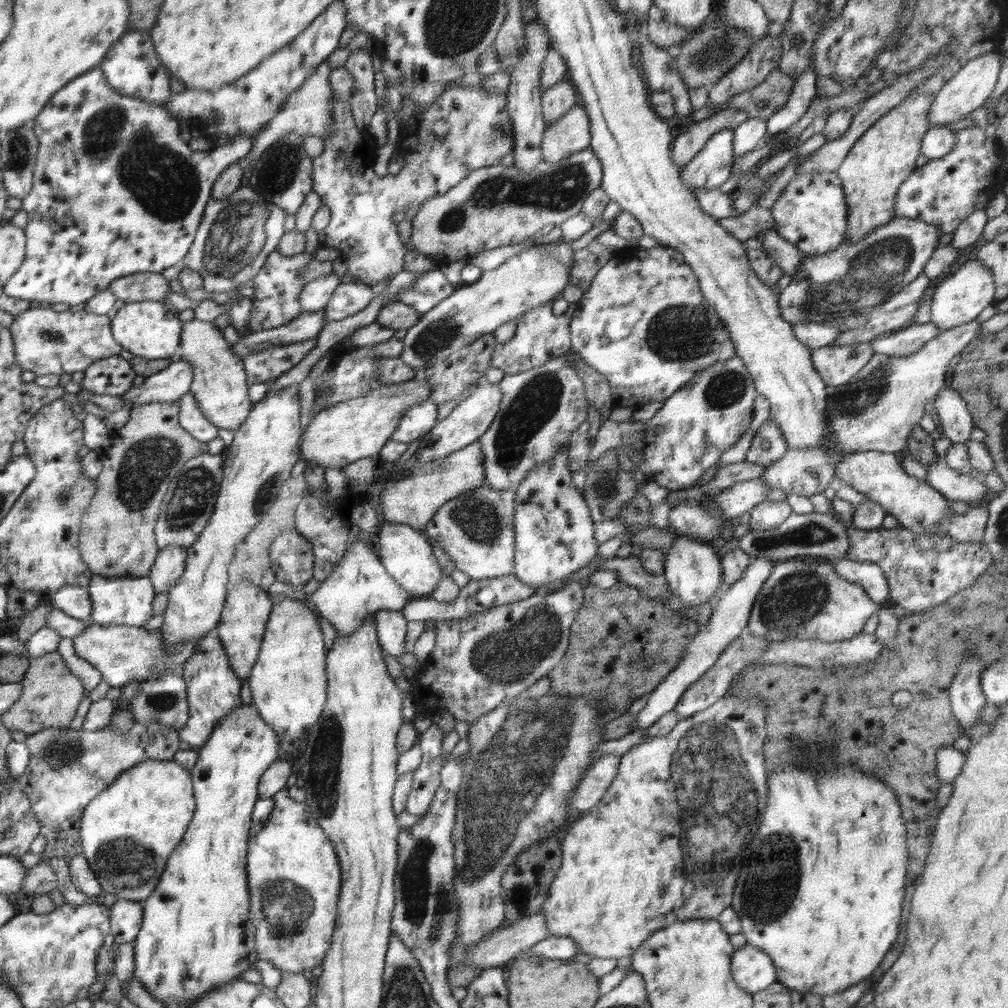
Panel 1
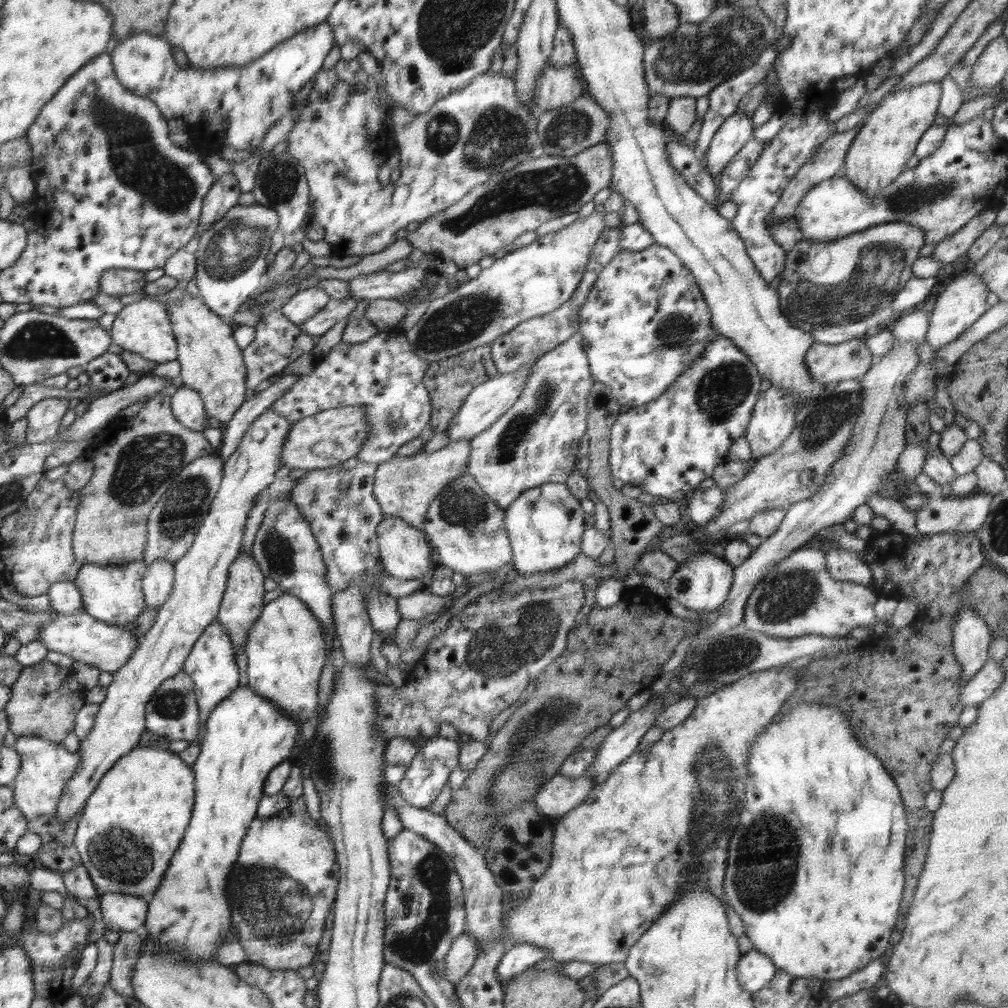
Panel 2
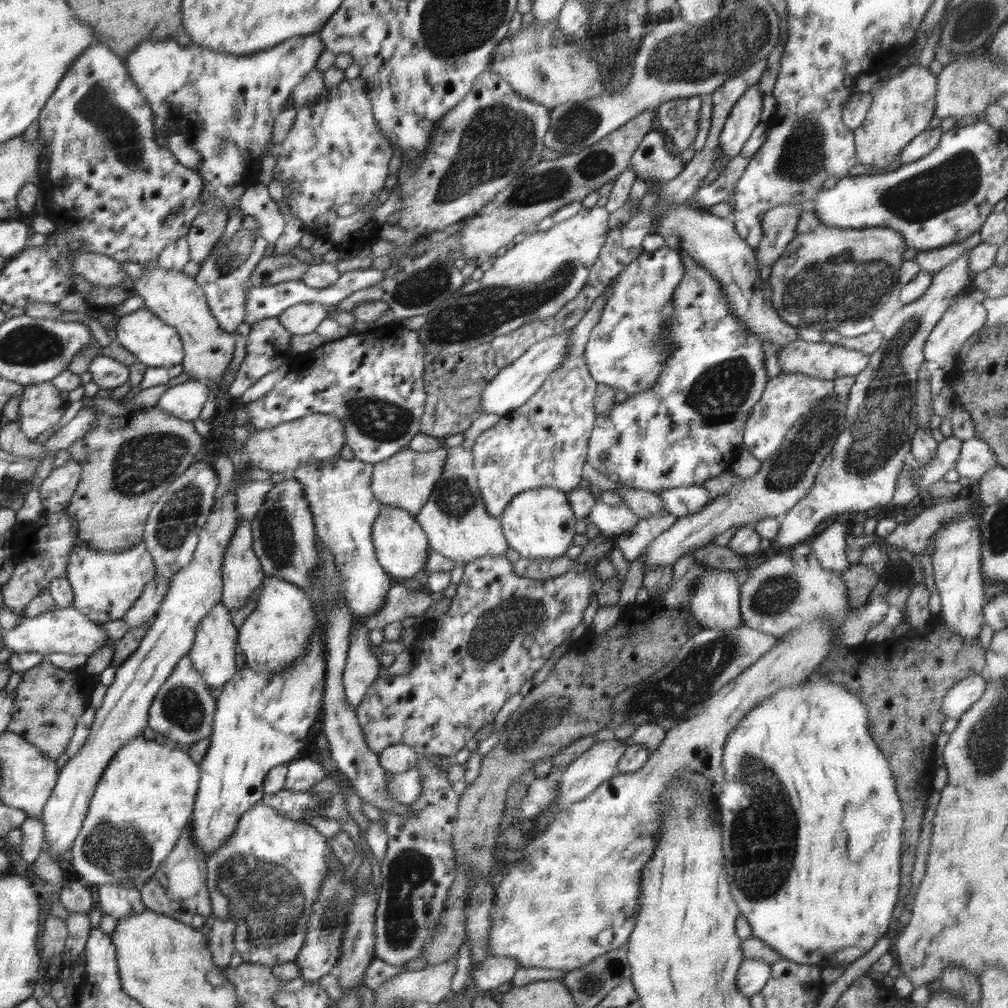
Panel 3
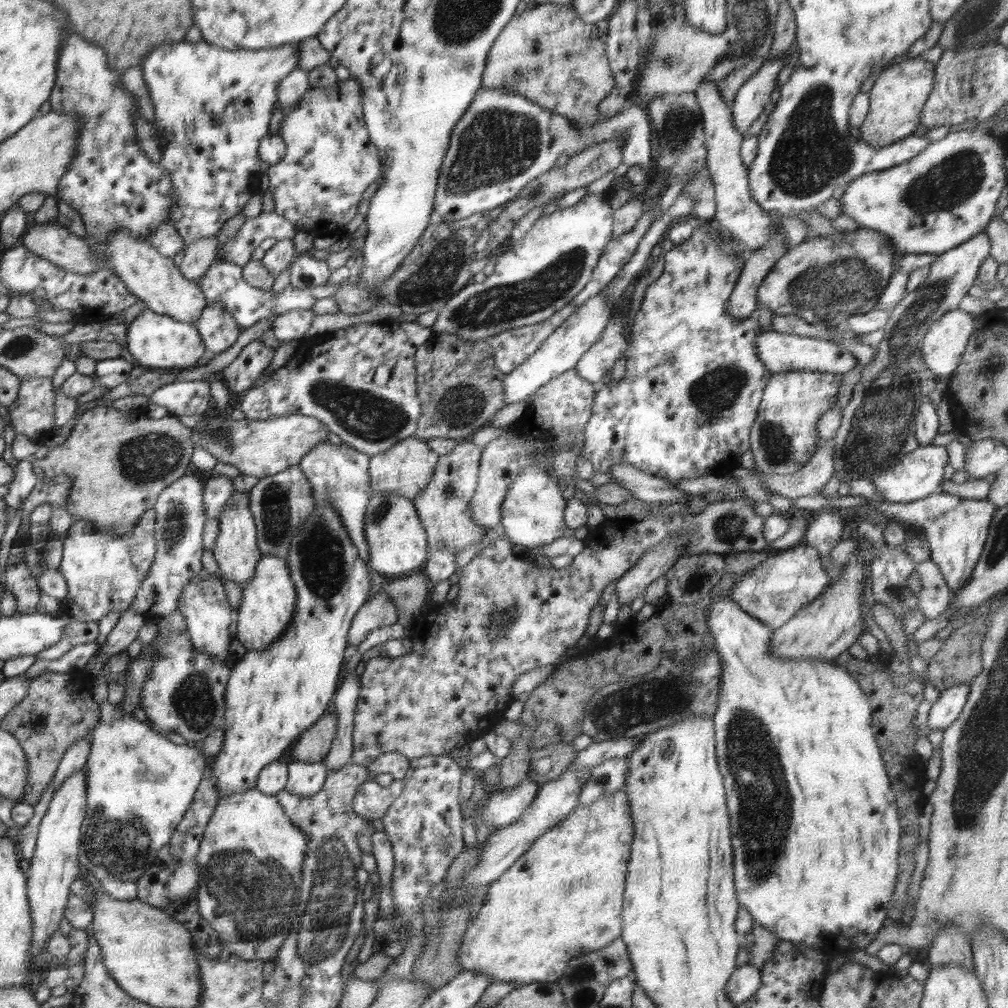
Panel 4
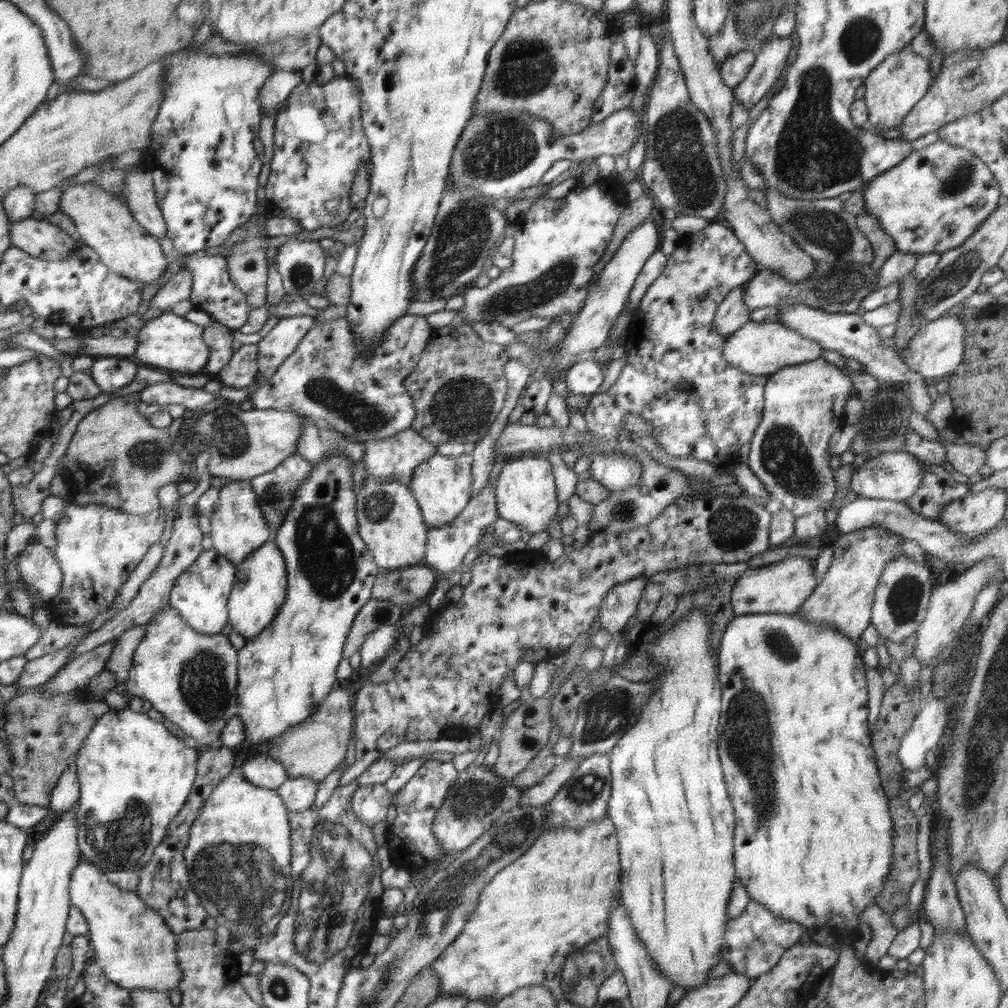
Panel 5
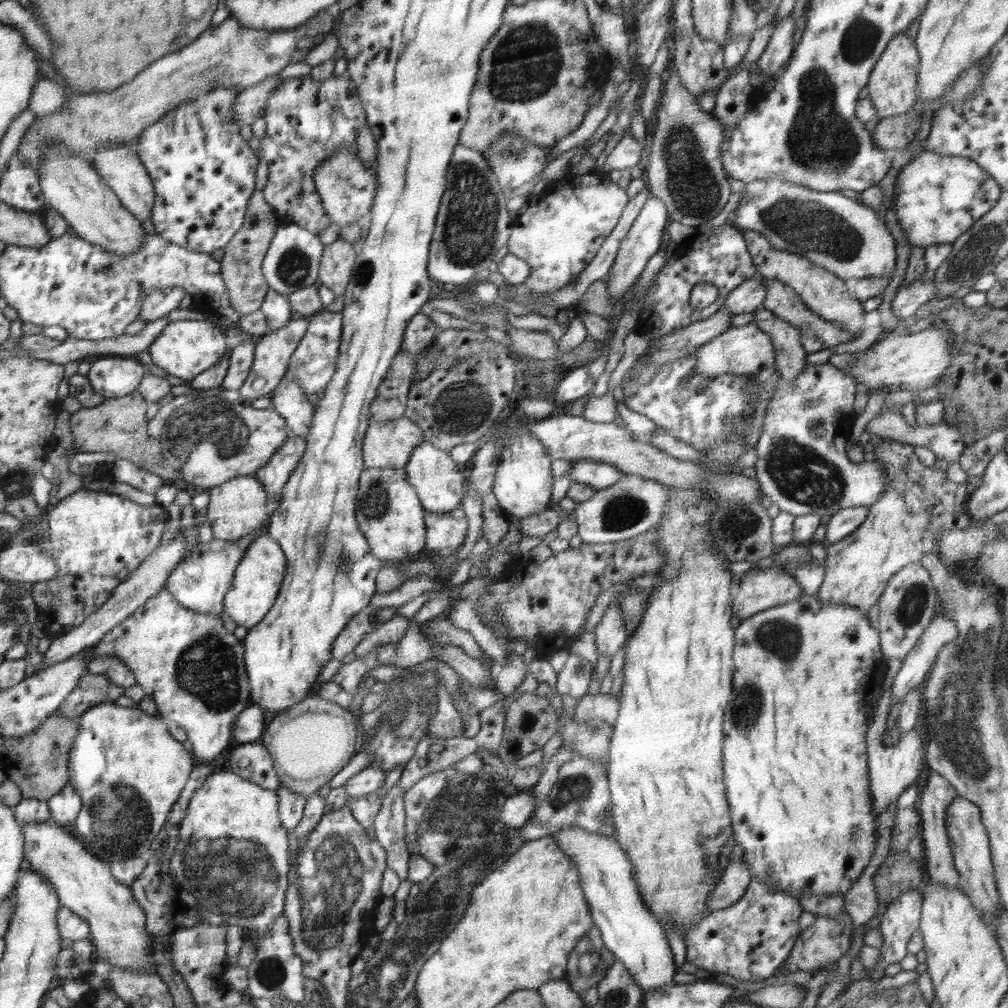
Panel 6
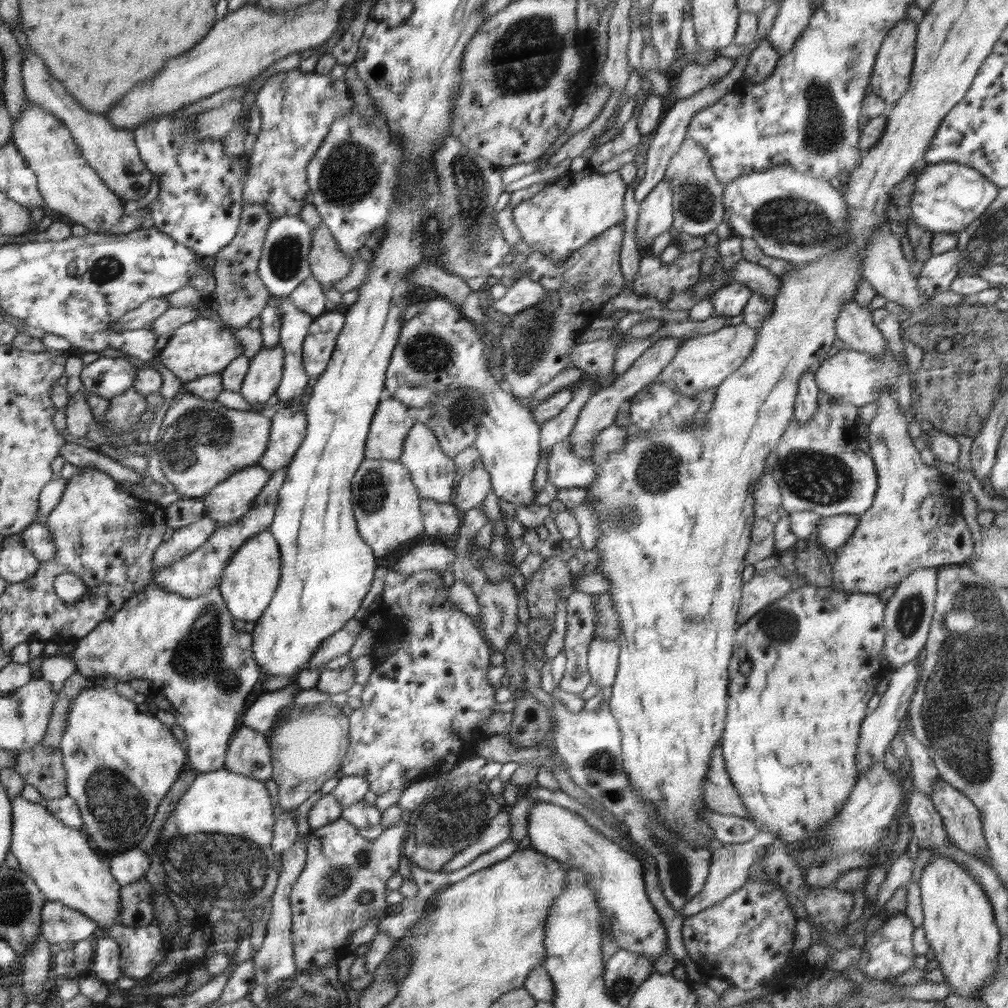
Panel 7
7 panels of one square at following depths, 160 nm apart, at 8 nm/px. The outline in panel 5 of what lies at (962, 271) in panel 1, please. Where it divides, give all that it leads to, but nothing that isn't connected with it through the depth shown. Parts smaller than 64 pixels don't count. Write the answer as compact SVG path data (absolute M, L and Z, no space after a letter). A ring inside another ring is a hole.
M946 314L928 322L918 329L906 349L896 352L898 358L904 361L912 370L919 372L927 384L935 384L942 376L950 374L962 362L964 353L965 326L957 315Z

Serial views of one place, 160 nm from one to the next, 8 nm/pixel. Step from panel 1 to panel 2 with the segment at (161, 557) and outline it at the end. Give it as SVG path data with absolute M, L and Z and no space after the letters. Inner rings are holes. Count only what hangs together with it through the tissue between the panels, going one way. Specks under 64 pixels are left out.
M155 560L149 565L146 578L143 580L145 609L158 607L170 597L174 585L173 564L166 560Z

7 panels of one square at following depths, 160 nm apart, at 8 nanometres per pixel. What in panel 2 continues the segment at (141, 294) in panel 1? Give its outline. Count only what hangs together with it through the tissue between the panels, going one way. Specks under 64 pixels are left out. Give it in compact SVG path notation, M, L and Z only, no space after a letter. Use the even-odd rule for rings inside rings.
M112 268L103 272L101 276L101 290L110 296L126 296L126 294L136 294L146 286L144 273L131 268Z

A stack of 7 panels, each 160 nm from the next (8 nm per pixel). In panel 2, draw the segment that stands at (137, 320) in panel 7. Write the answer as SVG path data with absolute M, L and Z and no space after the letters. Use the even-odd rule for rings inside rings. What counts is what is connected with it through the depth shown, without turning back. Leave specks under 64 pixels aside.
M233 173L219 177L211 187L210 194L203 200L200 227L197 229L195 238L198 239L206 228L216 220L224 218L234 206L237 206L240 194L239 182Z

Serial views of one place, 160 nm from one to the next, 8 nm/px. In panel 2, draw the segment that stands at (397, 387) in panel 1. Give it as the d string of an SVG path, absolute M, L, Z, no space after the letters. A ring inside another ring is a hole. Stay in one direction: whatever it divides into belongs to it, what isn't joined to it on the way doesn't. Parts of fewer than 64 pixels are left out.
M362 405L331 408L296 422L289 430L283 447L283 466L306 470L343 465L350 458L357 458L364 441L369 437L366 407Z

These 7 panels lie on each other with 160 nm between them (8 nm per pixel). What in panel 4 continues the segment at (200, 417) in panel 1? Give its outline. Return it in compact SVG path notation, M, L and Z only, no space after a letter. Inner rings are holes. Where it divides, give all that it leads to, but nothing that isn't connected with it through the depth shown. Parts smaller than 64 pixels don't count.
M185 380L166 384L149 395L149 403L164 406L172 416L203 415L212 406L210 383Z

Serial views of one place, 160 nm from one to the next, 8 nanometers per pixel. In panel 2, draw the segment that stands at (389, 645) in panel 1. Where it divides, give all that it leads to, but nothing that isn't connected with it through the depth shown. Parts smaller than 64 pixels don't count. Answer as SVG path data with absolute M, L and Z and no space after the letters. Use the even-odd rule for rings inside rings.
M358 460L357 465L352 469L344 469L343 465L340 465L308 470L304 477L295 481L290 499L302 512L308 524L311 525L311 531L315 533L315 539L323 552L324 563L326 563L328 572L328 585L332 586L332 591L336 593L340 590L346 590L346 586L350 586L352 582L358 582L366 590L364 602L367 604L366 612L368 612L372 629L386 638L390 633L397 631L401 618L398 614L397 600L378 589L378 574L384 574L384 572L380 567L377 526L382 522L384 514L379 502L373 495L376 469L377 464Z

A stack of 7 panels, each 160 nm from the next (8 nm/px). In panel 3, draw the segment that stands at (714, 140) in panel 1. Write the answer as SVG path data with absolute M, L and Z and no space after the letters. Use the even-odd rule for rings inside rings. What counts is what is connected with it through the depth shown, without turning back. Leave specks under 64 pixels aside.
M756 84L746 90L732 108L720 134L722 155L726 159L739 155L756 126L761 124L762 104L764 104L762 98L764 92L760 91L760 87Z

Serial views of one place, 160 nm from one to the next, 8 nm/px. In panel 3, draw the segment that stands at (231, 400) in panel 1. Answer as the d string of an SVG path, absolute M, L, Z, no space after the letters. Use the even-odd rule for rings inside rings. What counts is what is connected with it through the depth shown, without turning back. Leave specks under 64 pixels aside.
M158 261L151 266L145 266L146 272L134 282L135 291L133 292L144 299L144 306L147 309L177 330L182 337L186 354L182 362L183 373L202 384L208 385L215 382L216 401L219 404L225 399L223 396L218 396L218 387L221 386L232 356L235 355L235 337L233 333L225 331L220 326L209 308L203 288L200 288L192 277L188 277L182 271L160 268L157 264Z

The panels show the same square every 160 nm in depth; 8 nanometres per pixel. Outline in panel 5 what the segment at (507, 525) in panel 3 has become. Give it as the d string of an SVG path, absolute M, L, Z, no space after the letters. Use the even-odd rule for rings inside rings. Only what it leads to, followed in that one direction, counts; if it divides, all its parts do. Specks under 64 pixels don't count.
M527 453L509 460L499 474L493 494L497 502L499 517L517 524L525 538L546 531L551 522L560 521L556 514L559 503L556 499L554 474L552 465L546 457Z

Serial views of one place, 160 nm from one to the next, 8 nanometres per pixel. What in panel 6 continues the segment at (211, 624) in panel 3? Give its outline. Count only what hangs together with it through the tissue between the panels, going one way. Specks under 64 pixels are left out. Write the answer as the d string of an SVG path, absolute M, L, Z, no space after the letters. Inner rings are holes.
M265 528L251 532L245 538L237 542L228 542L227 540L214 540L207 543L197 544L190 553L177 565L168 576L164 588L168 590L172 597L176 598L179 604L184 608L193 608L194 611L204 615L220 615L223 612L224 594L227 594L231 588L232 580L235 577L236 568L243 561L248 548L256 539L256 536L264 534Z

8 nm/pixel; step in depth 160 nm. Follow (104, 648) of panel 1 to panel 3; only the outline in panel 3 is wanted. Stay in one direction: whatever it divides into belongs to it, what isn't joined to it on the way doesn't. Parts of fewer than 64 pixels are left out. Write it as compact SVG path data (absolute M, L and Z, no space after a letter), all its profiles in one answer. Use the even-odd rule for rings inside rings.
M54 607L34 618L22 617L20 623L13 630L4 630L4 648L10 648L12 654L21 652L37 652L44 655L52 652L64 652L69 655L92 656L107 643L114 645L108 637L107 631L98 623L92 622L79 609L72 607Z

